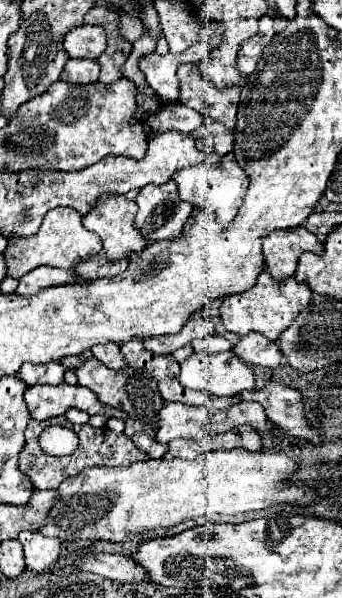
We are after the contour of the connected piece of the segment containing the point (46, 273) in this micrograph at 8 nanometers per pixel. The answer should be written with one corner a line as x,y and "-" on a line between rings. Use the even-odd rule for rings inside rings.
36,267
28,271
24,277
18,279
16,293
18,295
34,295
44,287
52,285
66,285
66,283
80,283
82,279
74,277
66,269
54,269
54,267

